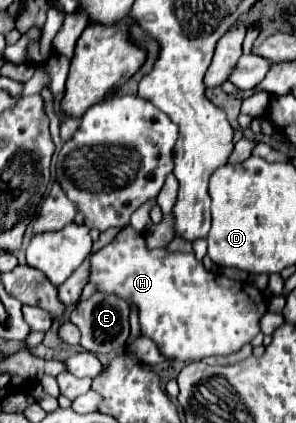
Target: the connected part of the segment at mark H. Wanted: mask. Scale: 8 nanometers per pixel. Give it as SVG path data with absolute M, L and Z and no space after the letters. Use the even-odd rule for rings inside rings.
M131 224L125 226L125 228L115 236L115 240L113 240L111 244L107 244L105 248L101 248L101 250L97 250L97 252L93 252L93 254L89 256L89 284L93 284L93 286L97 288L97 292L117 296L117 298L125 300L125 302L129 304L129 308L137 308L137 312L139 312L139 324L141 324L143 336L151 338L151 340L159 346L159 352L161 352L165 358L169 358L169 360L177 360L177 362L185 362L185 364L187 364L187 362L193 362L193 360L203 360L203 358L215 356L215 354L223 354L223 356L235 354L235 352L239 352L245 344L249 344L249 342L261 332L261 324L259 324L259 322L261 322L261 318L263 318L261 312L265 310L265 296L263 296L261 290L257 290L255 286L247 284L247 282L239 282L239 284L237 284L235 280L229 280L229 278L217 276L215 272L205 270L203 264L195 258L195 252L183 254L183 252L169 252L169 250L165 250L165 248L153 248L153 250L147 248L145 236L143 236L141 232L137 232L137 230L133 230Z

